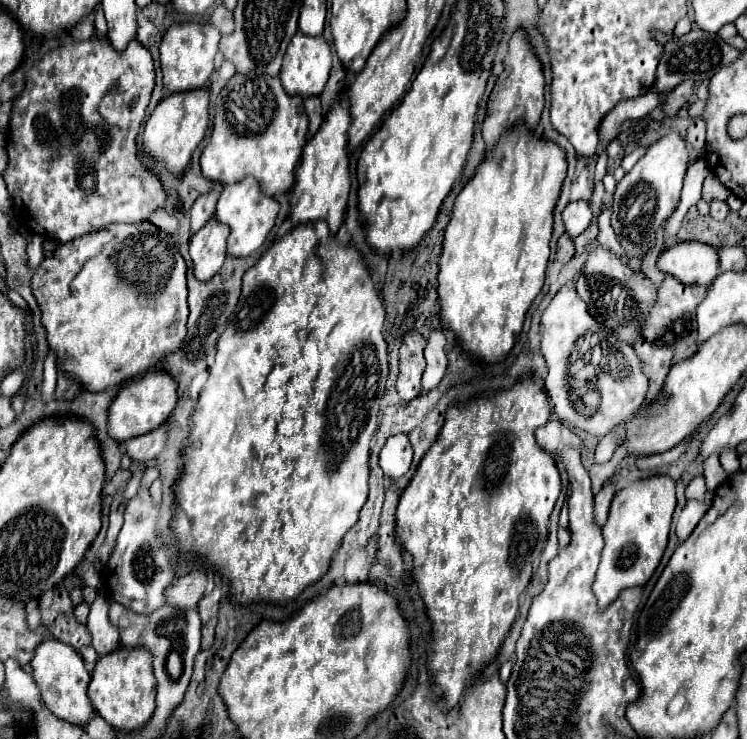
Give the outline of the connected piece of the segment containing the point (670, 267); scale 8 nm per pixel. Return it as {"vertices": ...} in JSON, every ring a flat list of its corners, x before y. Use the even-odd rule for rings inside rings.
{"vertices":[[699,241,677,243,657,259,657,267,685,285,711,285,719,275,719,251]]}

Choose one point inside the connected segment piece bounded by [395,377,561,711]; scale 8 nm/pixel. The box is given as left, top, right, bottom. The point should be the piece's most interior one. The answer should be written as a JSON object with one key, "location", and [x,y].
{"location":[474,518]}

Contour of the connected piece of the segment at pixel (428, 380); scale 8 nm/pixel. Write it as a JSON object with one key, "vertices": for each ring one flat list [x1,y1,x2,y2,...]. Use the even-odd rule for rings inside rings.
{"vertices":[[433,331,429,343,425,347,427,369,423,373,423,393,429,393,439,385,447,371,447,353,445,353,445,335,441,331]]}

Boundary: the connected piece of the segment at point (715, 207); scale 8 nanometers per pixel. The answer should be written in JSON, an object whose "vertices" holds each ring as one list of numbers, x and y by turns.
{"vertices":[[711,201,711,217,717,221,723,221,729,213,729,205,725,201]]}

